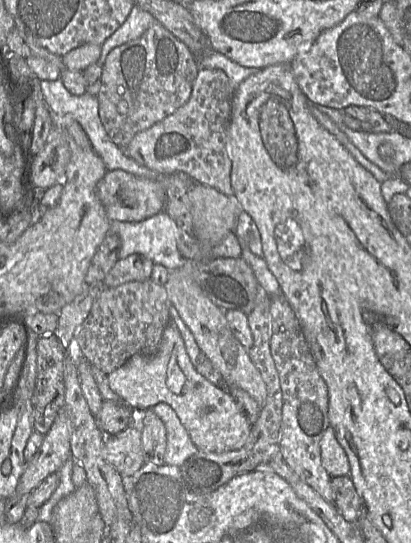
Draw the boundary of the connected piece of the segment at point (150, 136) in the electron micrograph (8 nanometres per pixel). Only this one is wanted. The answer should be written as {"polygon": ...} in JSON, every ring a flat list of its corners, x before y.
{"polygon":[[200,68,187,103,152,127,138,132,124,149,125,154,160,175,184,172,197,182,233,196,232,163,226,142,234,90,222,70]]}

